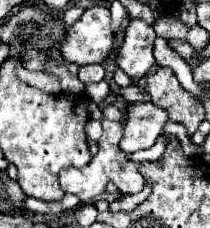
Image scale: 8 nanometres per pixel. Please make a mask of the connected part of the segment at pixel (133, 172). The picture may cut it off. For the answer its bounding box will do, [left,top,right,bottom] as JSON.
[60,119,144,203]

